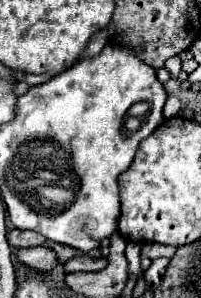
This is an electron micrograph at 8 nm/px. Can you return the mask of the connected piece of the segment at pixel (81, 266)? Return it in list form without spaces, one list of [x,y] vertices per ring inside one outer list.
[[[82,255],[82,257],[74,257],[74,259],[66,261],[64,269],[66,269],[66,273],[72,273],[72,271],[102,271],[102,269],[106,269],[106,263],[108,263],[106,257],[92,259],[88,255]]]

